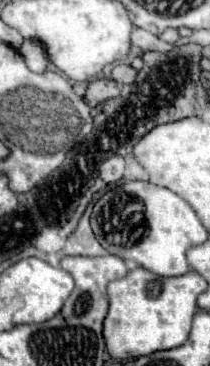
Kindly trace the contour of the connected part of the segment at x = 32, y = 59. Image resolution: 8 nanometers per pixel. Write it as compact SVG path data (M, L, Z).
M27 39L27 41L23 43L23 47L19 49L19 53L21 53L25 65L27 65L33 73L45 73L45 71L47 71L47 63L49 63L49 61L47 61L47 51L45 51L45 47L43 47L41 43Z

